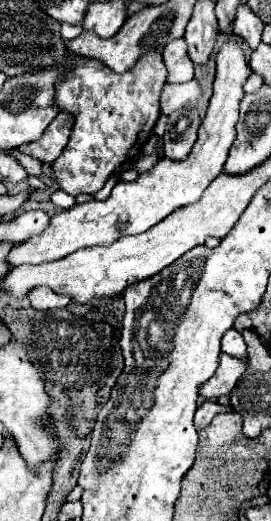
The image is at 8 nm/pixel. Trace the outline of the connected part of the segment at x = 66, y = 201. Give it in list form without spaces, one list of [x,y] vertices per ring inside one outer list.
[[[60,189],[50,197],[50,201],[58,207],[58,209],[70,209],[74,203],[76,203],[76,199],[72,197],[72,195],[68,195],[68,193],[62,193]]]

